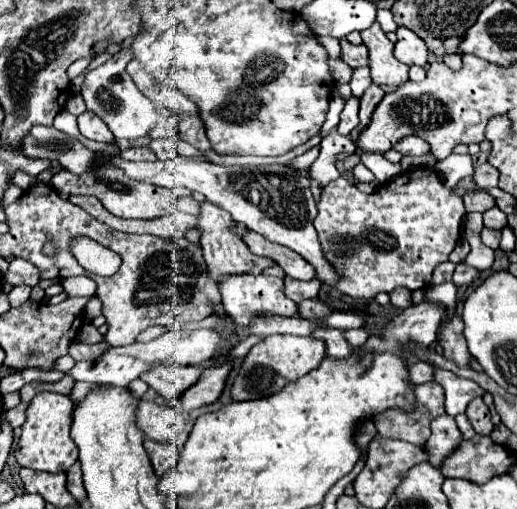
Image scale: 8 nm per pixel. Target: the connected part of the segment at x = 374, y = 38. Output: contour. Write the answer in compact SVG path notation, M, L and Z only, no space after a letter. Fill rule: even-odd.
M377 22L371 28L363 30L361 38L369 50L369 68L371 68L371 78L375 84L399 88L403 82L409 80L407 76L409 66L401 64L393 56L393 42L381 32Z

